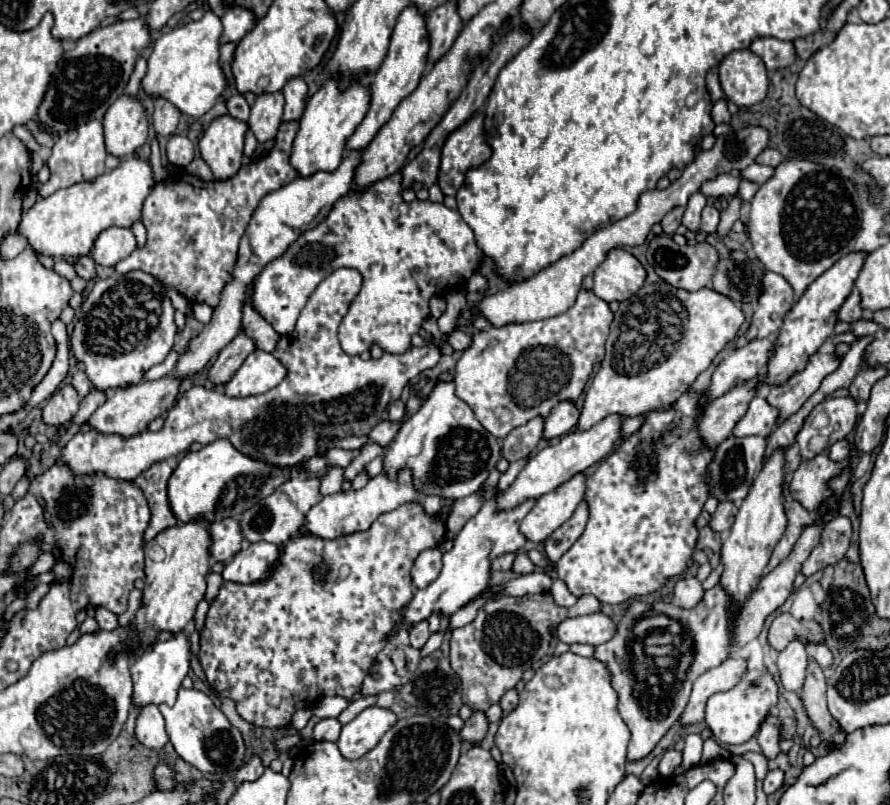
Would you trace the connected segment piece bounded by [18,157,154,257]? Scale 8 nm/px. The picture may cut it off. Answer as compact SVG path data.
M138 157L124 159L114 171L98 177L94 183L78 183L66 189L58 189L54 195L46 199L38 199L30 209L22 211L22 219L18 223L18 233L22 233L28 239L28 245L34 253L48 255L48 257L76 257L76 255L88 255L96 237L108 229L108 227L130 227L134 221L140 221L142 203L148 197L148 193L154 187L152 179L152 167L148 161L142 161Z

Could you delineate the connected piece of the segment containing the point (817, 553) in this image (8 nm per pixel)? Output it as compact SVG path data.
M838 515L836 519L826 523L820 533L818 545L812 549L810 557L804 561L800 573L810 577L816 571L826 569L828 565L836 565L844 557L850 545L850 535L852 535L852 525L848 517Z

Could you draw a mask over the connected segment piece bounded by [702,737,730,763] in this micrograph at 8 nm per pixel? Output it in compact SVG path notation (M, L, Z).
M708 737L708 739L704 741L704 753L702 753L702 763L714 761L714 759L726 759L728 755L730 755L730 753L728 753L726 749L722 749L722 747L718 745L718 741L716 741L716 739Z

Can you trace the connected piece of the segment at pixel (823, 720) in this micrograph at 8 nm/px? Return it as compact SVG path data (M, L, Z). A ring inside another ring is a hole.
M810 659L808 665L806 683L802 687L802 701L812 725L820 729L822 739L830 741L832 745L842 745L842 741L846 741L846 733L840 729L826 707L826 677L814 659Z

